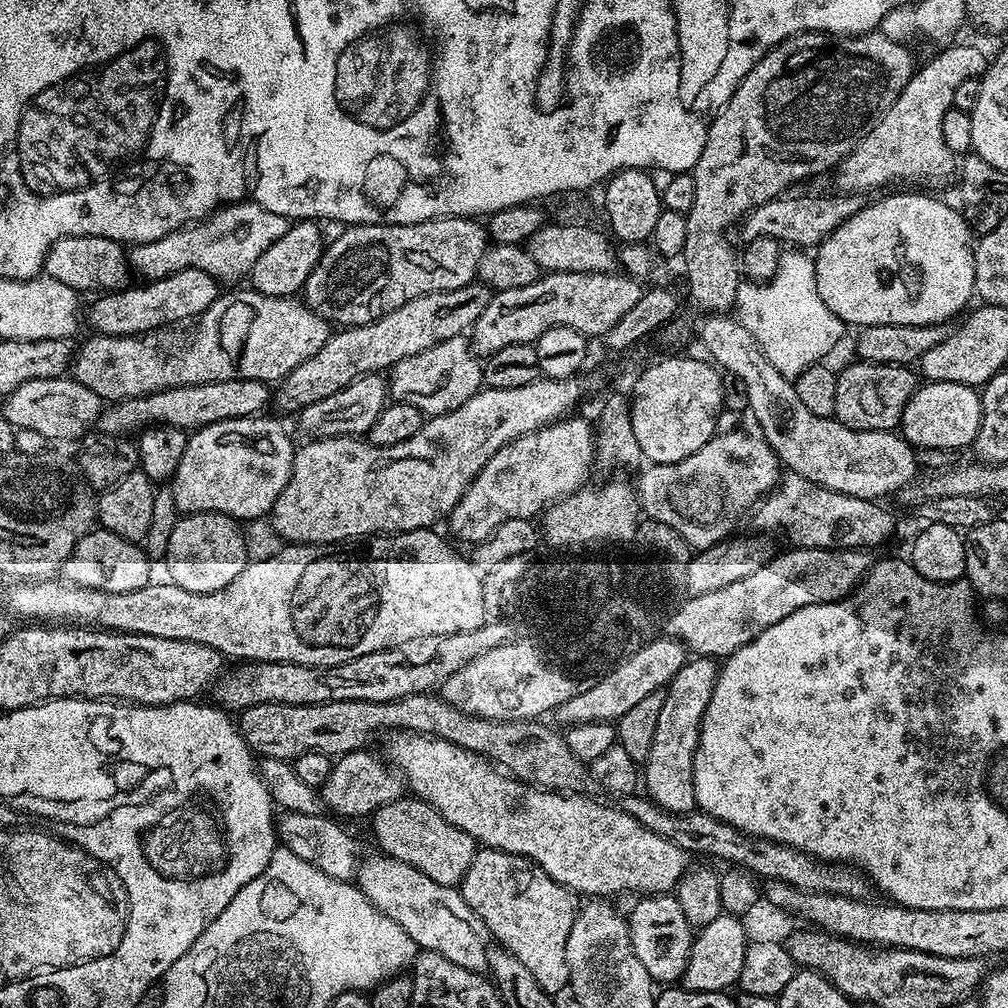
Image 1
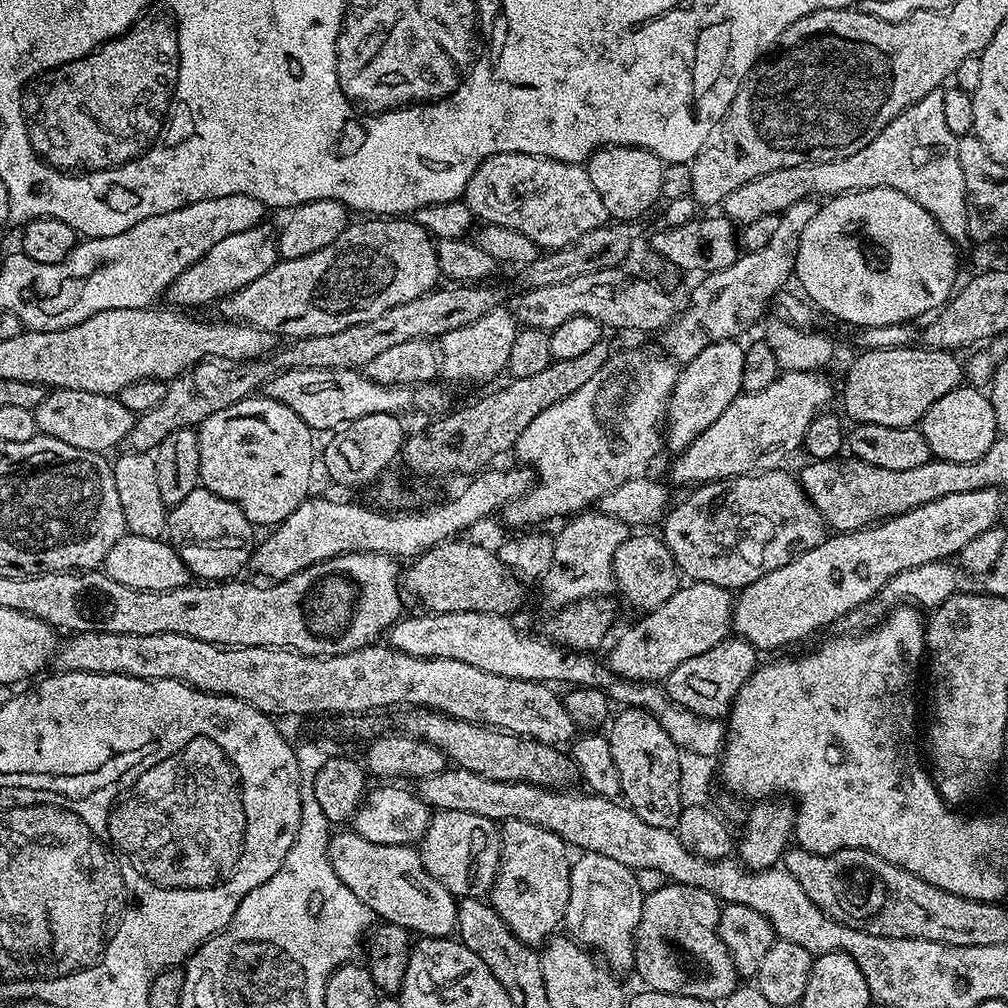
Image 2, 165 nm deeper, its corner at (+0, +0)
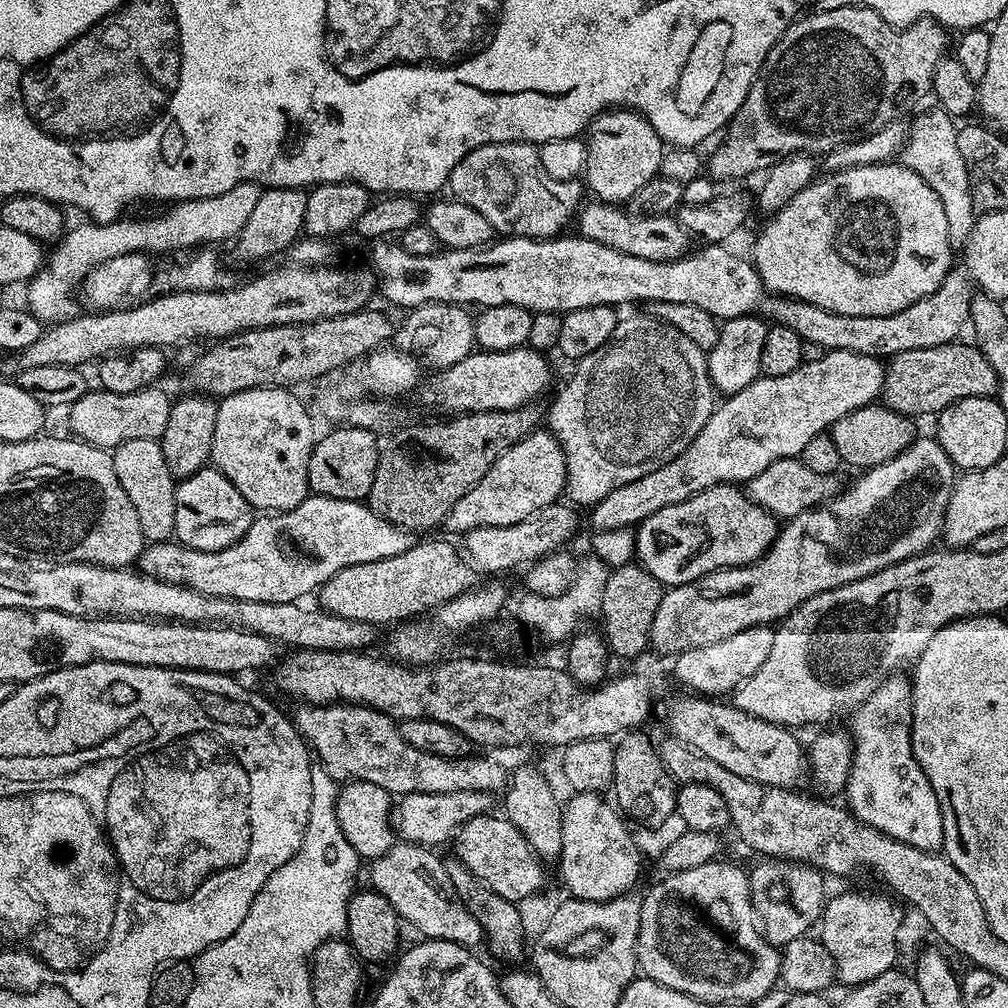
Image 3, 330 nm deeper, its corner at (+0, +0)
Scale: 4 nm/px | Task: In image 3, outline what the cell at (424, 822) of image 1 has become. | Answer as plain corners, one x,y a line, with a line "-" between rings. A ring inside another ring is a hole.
489,814
470,818
470,822
456,831
455,844
455,859
460,860
462,866
474,874
474,878
490,886
494,894
502,894
502,898
523,902
530,899
544,884
545,865
528,845
524,835
503,815

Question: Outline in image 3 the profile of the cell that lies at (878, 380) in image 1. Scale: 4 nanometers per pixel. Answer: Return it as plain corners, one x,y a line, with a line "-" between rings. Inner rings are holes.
953,342
930,346
926,350
906,350
902,354
894,354
884,364
884,407
909,418
920,415
931,417
962,398
995,397
1000,383
993,367
986,362
979,348
971,343
960,343

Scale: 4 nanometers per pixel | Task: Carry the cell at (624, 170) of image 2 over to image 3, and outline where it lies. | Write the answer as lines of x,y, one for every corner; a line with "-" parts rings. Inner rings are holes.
627,108
609,110
596,116
586,129
586,145
582,180
587,191
589,188
597,201
617,206
631,200
642,186
646,186
646,182
656,179
666,147
647,118

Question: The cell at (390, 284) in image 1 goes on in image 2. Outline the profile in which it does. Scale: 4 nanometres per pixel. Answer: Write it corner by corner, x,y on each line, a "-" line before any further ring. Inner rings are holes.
360,218
349,223
347,228
330,242
330,246
322,246
314,254
306,254
306,258
290,258
277,260
276,265
262,278
250,282
242,290
225,296
219,301
218,309
225,321
252,324
263,332
288,336
284,338
303,338
321,336
322,334
338,334
338,330
346,330
346,326
358,326
362,322
370,322
378,318
378,314
386,314
386,310
394,310
394,306
402,306
406,302
414,302
422,294
433,291
441,279
440,267
436,265
436,246
433,237
427,230
418,226
412,218

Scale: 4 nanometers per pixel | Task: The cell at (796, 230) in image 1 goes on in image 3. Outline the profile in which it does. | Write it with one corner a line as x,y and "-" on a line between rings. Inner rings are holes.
603,202
585,203
574,220
574,228
579,235
588,240
598,242
602,246
610,246
622,254
630,254
634,258
646,258
650,262
666,262
677,260
680,256
687,256
690,251
690,237
688,231
680,225
679,219
673,215
666,216
632,216
623,207

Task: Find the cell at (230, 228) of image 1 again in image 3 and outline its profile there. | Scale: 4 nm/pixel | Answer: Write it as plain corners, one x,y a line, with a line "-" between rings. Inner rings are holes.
242,182
238,186
233,186
231,190
226,190
226,194
214,194
214,198
198,198
197,200
182,200
171,205
169,212
164,212
161,216
152,216
149,220
128,220
121,218
112,221
111,224
97,224
95,222
83,222
77,228
69,227
64,235
60,237
58,243
51,249
46,263
40,271
27,281
28,301
26,307
28,311
35,314
41,322
59,322
71,320
77,315
76,300
72,295
77,295
78,289
83,285
84,280
102,262
106,262
115,256
125,256
131,252
184,252
199,249
201,246
216,246
223,240
235,241
236,235
246,226
250,219
250,214
254,211
260,193
261,185
251,182

